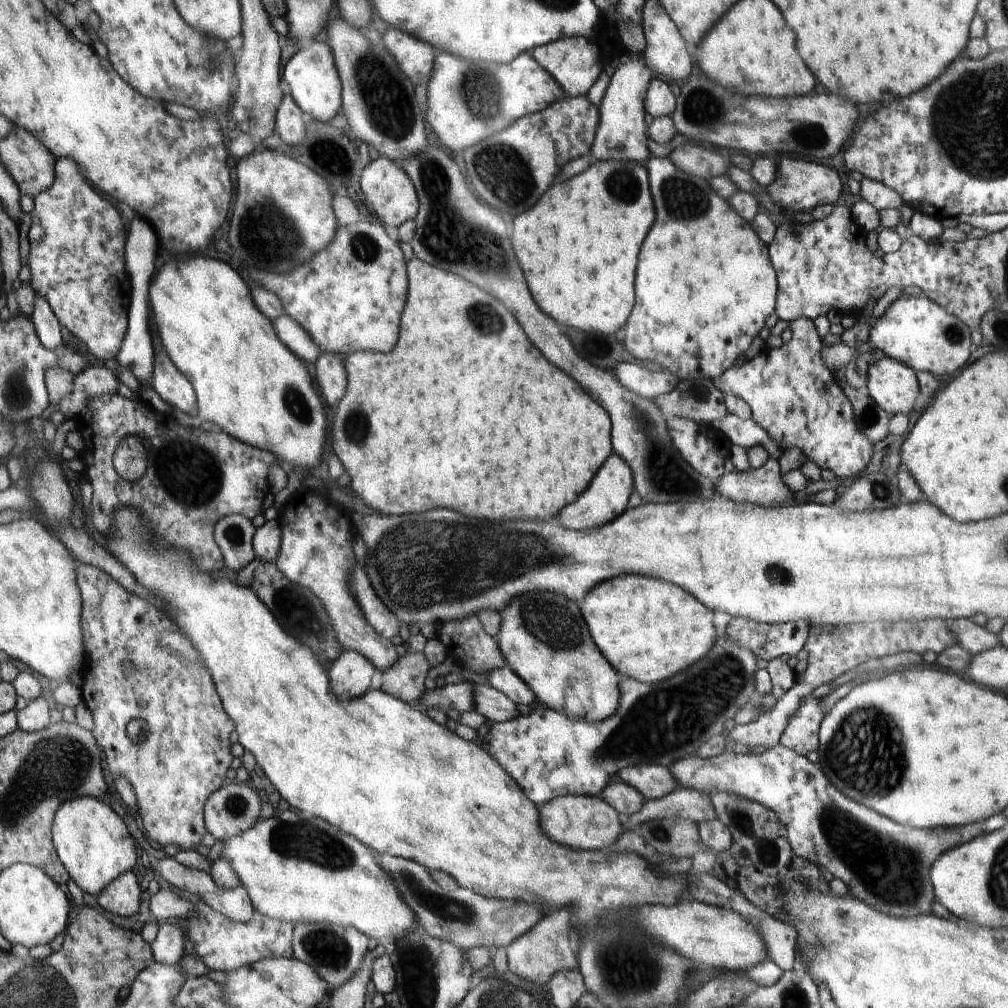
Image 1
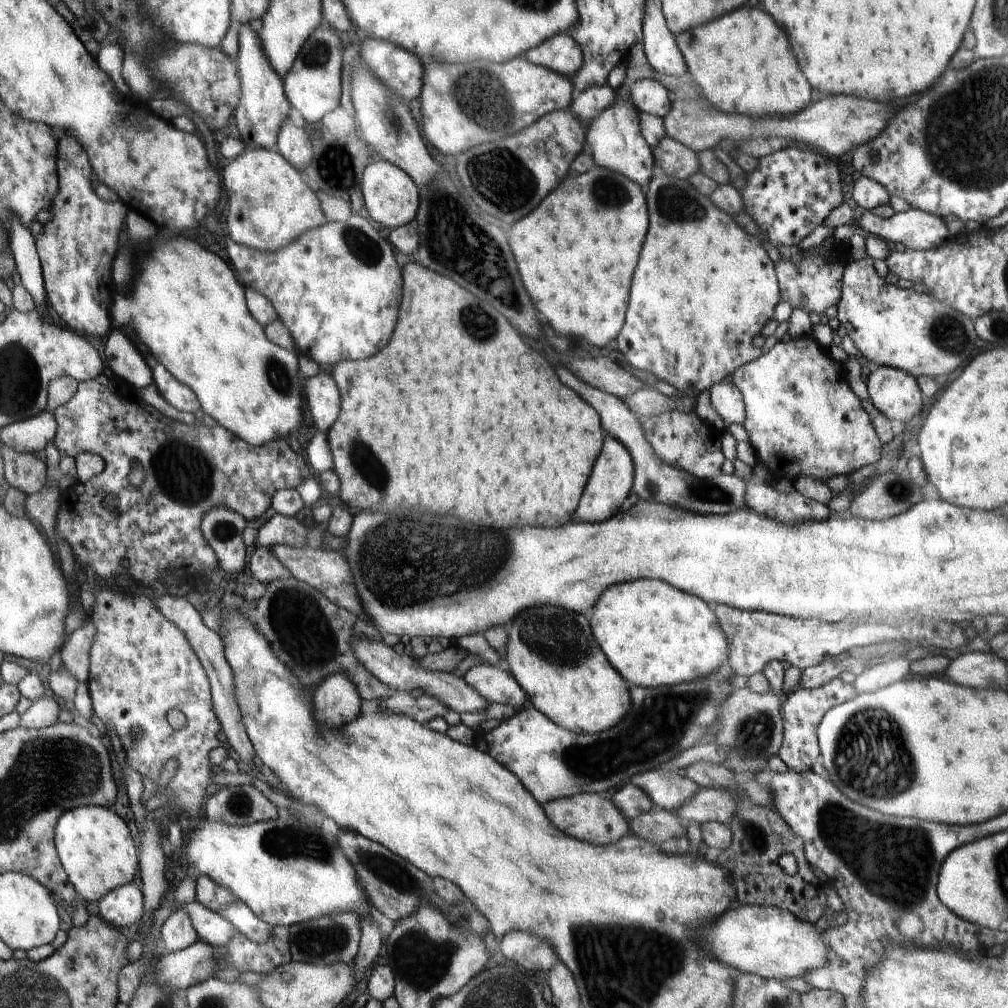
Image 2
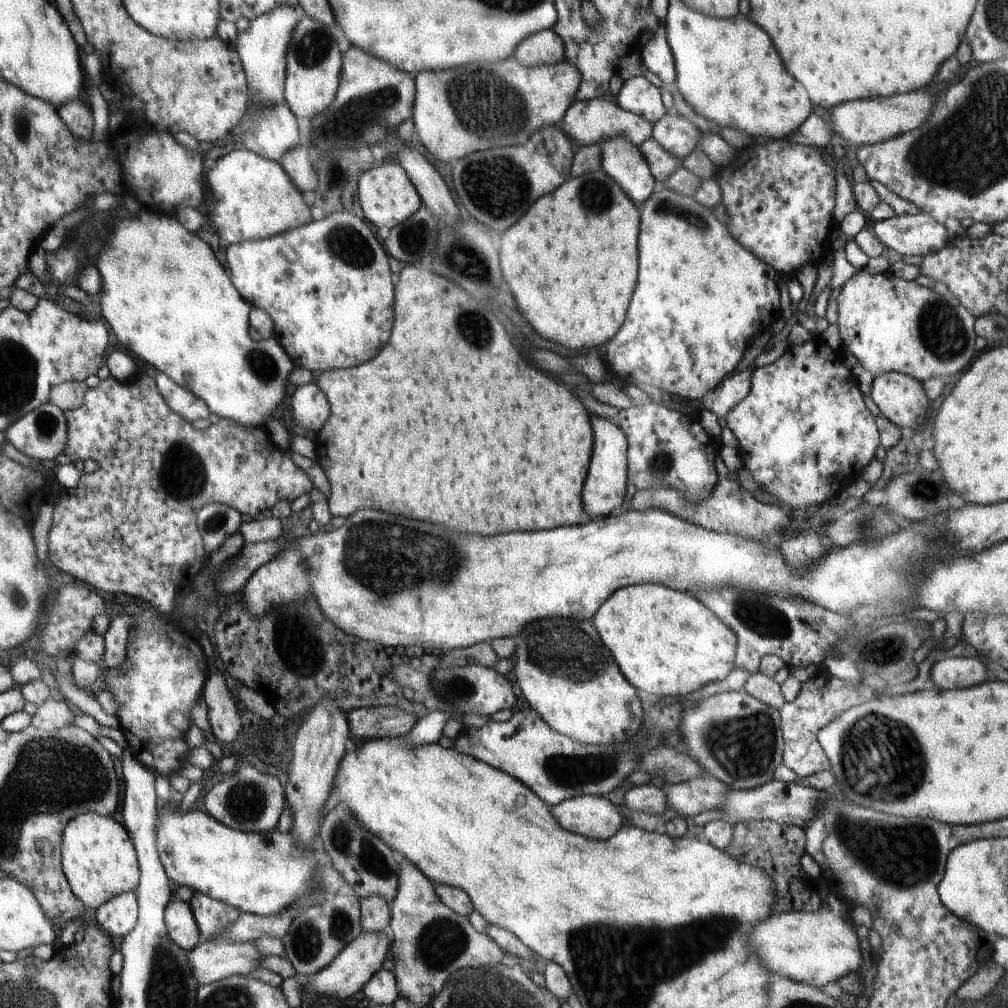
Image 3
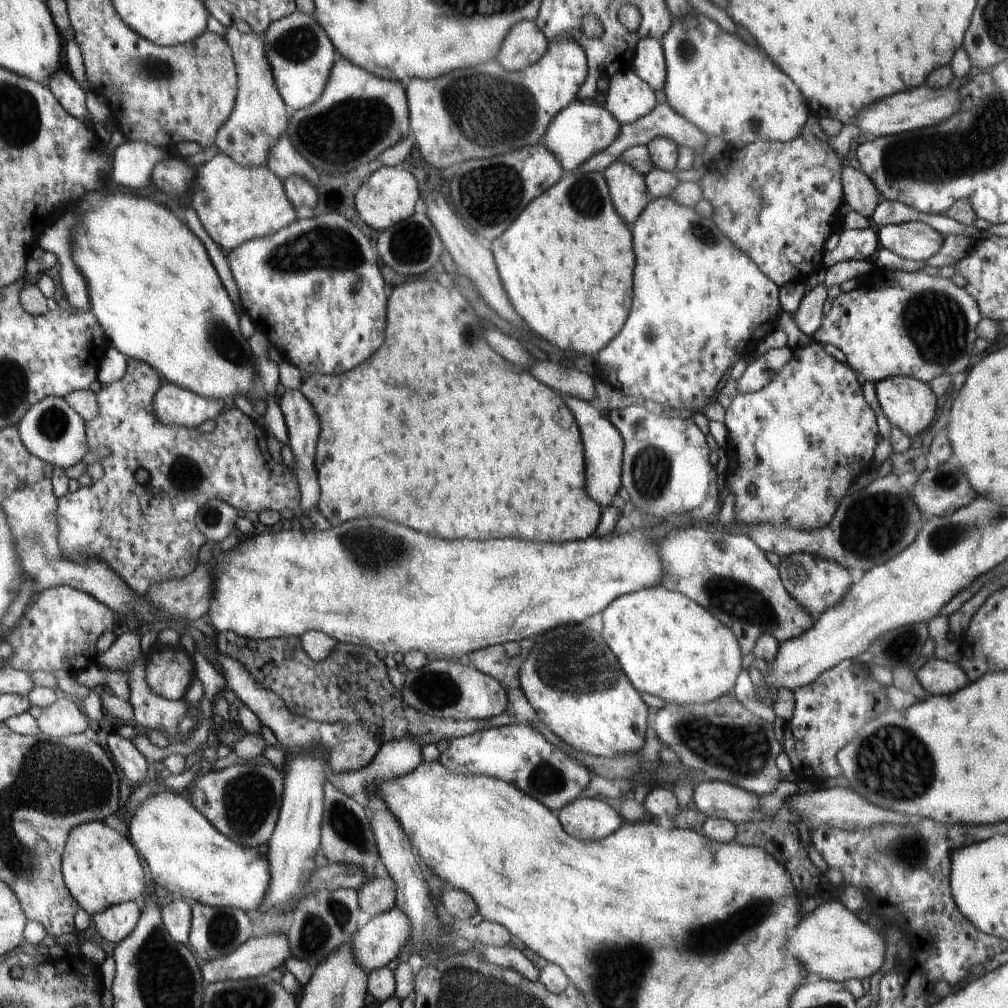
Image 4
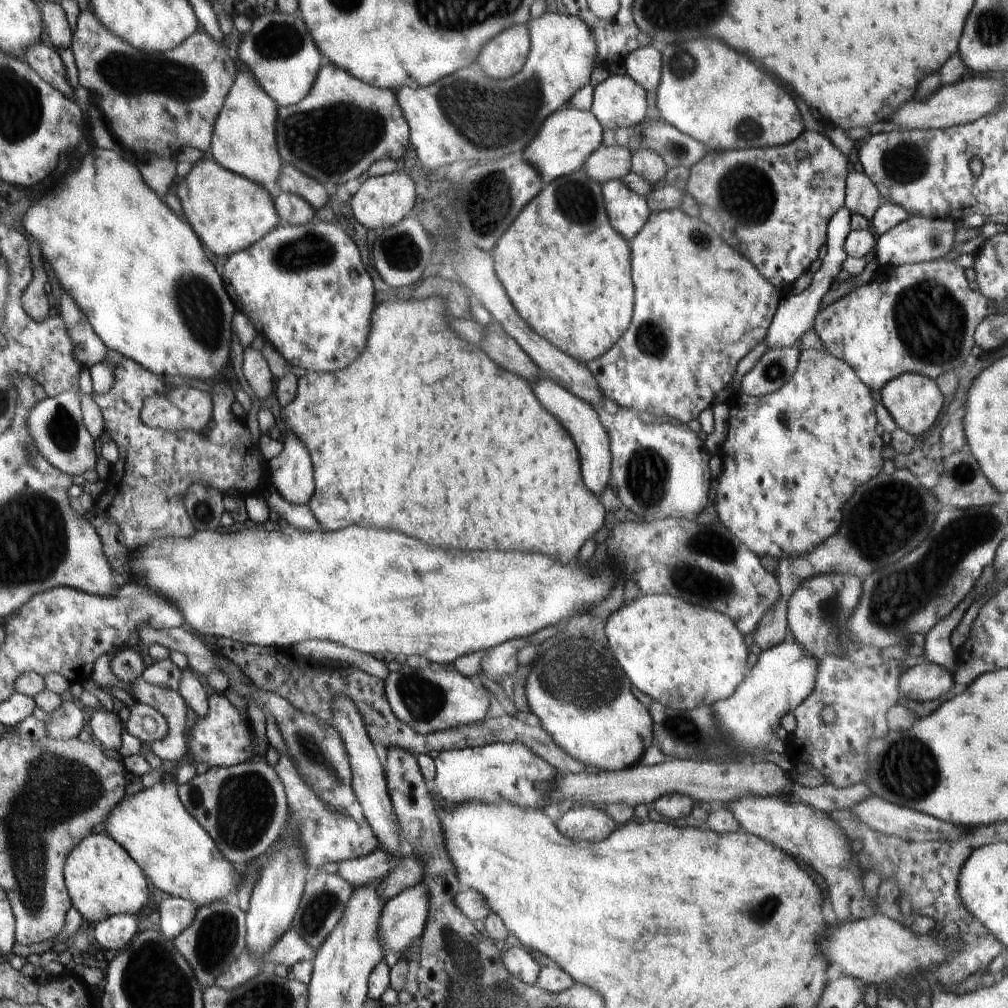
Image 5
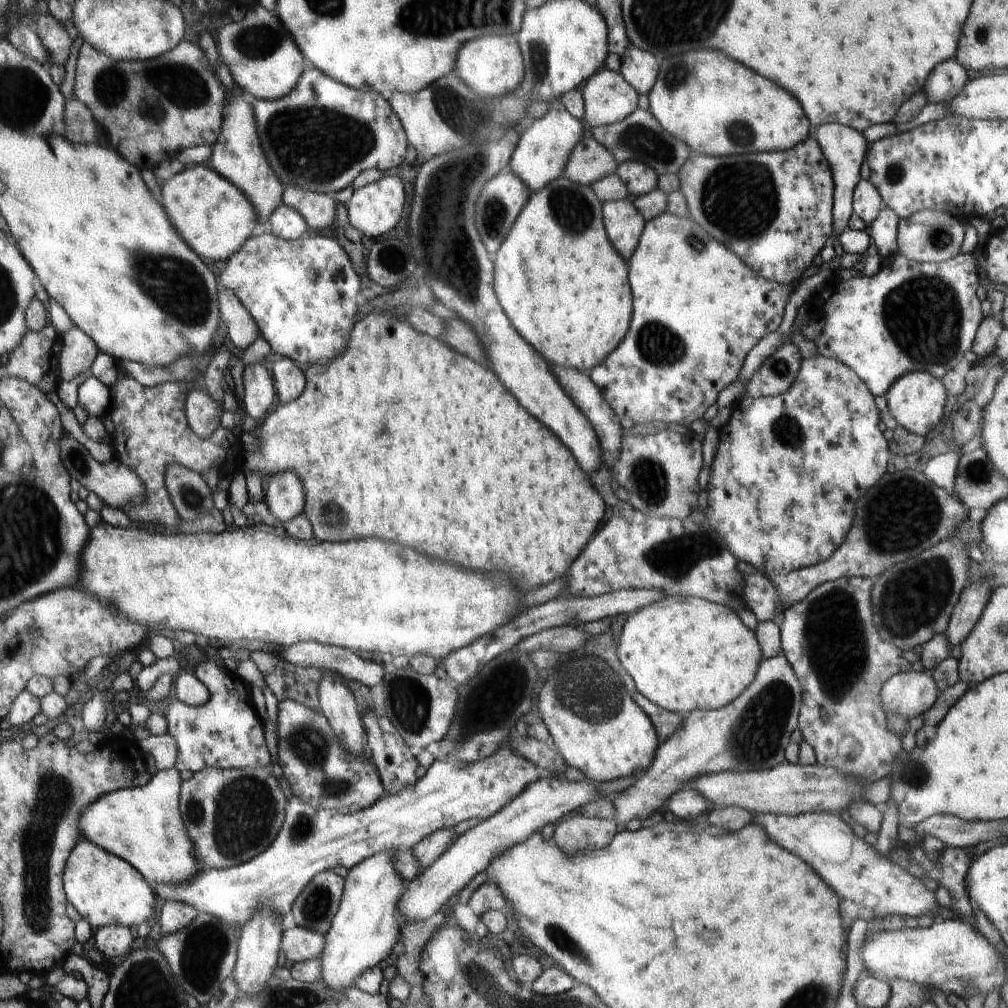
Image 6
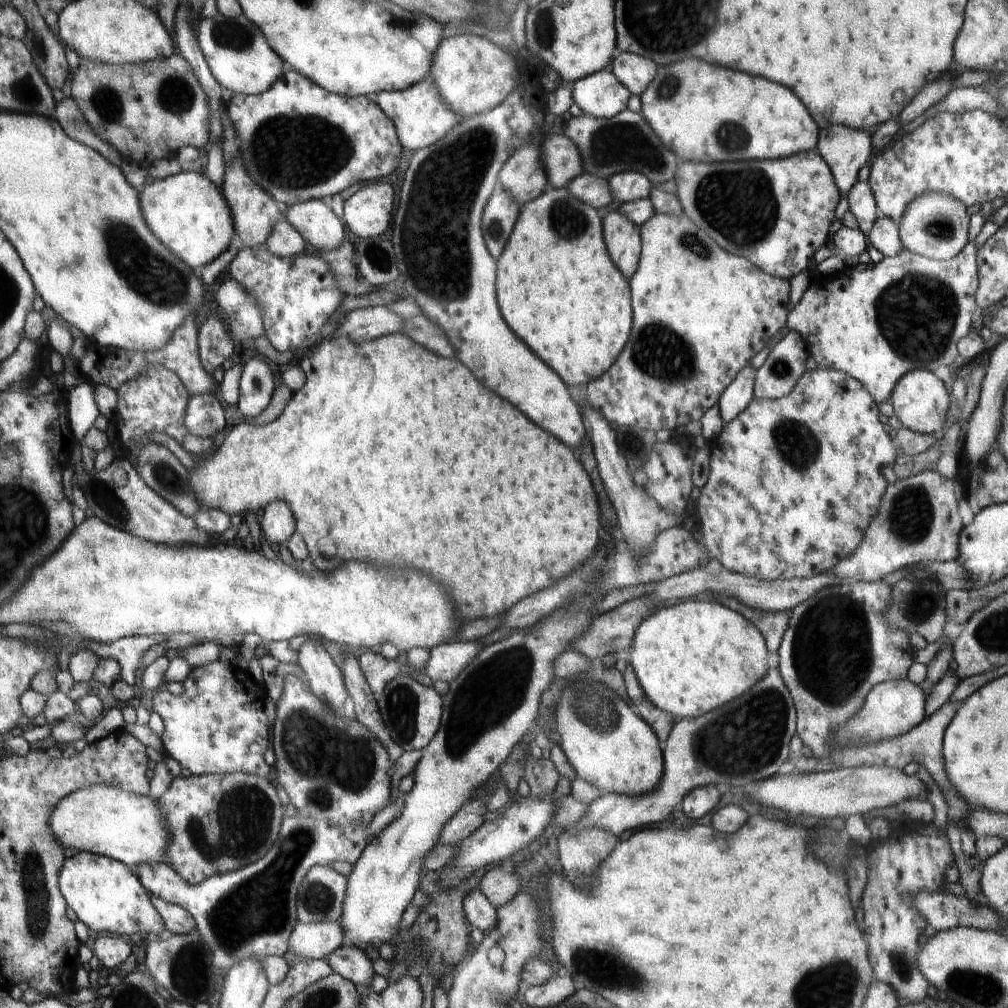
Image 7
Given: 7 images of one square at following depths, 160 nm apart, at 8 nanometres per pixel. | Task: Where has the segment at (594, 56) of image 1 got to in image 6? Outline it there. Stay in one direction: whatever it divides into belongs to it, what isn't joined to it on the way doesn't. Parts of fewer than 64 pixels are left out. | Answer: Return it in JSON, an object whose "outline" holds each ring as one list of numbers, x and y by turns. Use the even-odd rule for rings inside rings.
{"outline":[[512,34,483,35,462,45,455,58,452,70,475,94,484,97,500,97,519,89,526,77,526,64,523,62,519,40]]}

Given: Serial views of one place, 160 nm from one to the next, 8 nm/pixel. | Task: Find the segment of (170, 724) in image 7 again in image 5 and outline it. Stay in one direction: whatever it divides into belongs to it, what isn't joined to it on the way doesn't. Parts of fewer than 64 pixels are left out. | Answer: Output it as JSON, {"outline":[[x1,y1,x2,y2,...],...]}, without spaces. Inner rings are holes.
{"outline":[[213,693,208,699,206,716,198,717,188,734,188,752,197,762,204,762,209,767,231,767,246,762,252,756,250,728,242,720,239,710,228,700,227,695]]}

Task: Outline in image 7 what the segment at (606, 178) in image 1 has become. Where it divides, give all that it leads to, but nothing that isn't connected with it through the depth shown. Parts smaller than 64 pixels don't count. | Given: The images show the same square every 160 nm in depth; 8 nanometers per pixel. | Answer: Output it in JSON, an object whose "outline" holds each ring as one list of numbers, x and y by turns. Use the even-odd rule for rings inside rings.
{"outline":[[550,186,534,201,522,205,512,236,501,254,495,285,499,309,507,325,570,386,582,386,602,377,628,342,632,308,631,288,608,254,598,211,565,188]]}

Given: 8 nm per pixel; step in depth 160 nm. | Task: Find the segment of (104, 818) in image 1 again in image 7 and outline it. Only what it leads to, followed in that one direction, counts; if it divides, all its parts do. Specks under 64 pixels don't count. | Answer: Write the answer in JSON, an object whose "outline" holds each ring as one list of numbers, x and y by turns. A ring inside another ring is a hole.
{"outline":[[88,851,77,852,68,857,68,866,64,866,64,878,60,878,60,890,64,890,64,894,68,894,68,906,76,912,76,916,81,923,84,923,90,930,96,932,109,932,108,934,127,937,130,934,147,935,159,934,166,935,167,930,164,921,154,904,151,902,150,894,148,894,140,878,126,866,123,862,104,855,94,855]]}

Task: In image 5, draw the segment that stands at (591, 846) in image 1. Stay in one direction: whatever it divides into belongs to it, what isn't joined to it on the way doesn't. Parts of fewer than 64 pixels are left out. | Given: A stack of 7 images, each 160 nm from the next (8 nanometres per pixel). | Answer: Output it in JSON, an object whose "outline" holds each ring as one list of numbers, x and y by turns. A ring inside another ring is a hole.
{"outline":[[572,806,556,826,568,839,597,843,611,836,616,828,614,821,602,809]]}

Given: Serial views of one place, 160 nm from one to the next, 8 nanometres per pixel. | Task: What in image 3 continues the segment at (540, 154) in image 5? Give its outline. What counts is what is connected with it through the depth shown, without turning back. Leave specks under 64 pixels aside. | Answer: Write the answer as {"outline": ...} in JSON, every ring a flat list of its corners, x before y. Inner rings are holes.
{"outline":[[610,95,589,101,581,101,578,98,567,110,560,128,566,132,567,138,574,143,574,148,602,143,618,137,628,139,636,146,640,146,653,134,652,124,644,117,620,108]]}

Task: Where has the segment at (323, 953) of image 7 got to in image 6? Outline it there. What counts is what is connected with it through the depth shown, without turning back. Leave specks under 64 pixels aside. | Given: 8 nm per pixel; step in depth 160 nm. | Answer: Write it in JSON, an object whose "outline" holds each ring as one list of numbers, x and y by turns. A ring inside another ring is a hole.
{"outline":[[298,925,286,930,282,940,288,965,300,961,320,959,324,945,326,945,325,935]]}

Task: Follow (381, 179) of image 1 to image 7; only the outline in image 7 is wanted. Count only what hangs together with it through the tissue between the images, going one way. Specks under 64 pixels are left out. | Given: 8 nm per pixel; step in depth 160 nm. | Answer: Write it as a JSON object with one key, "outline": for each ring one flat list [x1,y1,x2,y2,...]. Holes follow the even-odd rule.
{"outline":[[365,183,344,201,344,222,352,234,362,238,384,236,394,212,394,190,390,184]]}

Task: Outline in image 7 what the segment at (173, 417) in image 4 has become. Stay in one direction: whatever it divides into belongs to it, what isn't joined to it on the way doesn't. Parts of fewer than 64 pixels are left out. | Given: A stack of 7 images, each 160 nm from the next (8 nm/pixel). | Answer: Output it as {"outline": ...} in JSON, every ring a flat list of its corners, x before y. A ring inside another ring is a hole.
{"outline":[[190,395,185,417,186,427,193,435,212,439,224,430,224,410,214,396]]}

